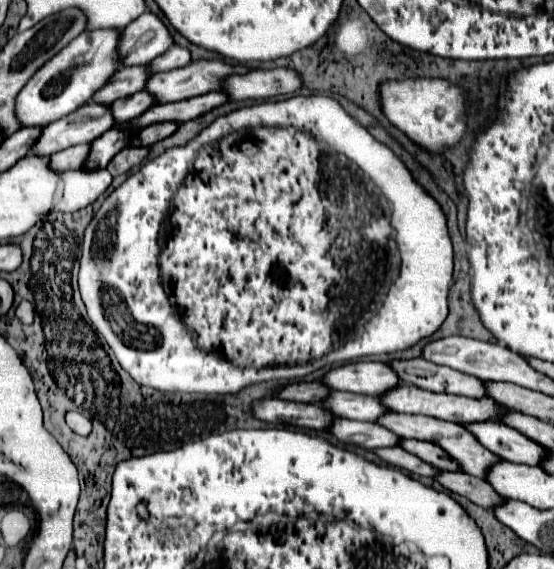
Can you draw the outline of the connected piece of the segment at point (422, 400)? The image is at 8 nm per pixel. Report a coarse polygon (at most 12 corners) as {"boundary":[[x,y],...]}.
{"boundary":[[398,386],[382,396],[392,412],[456,424],[502,420],[492,398]]}

